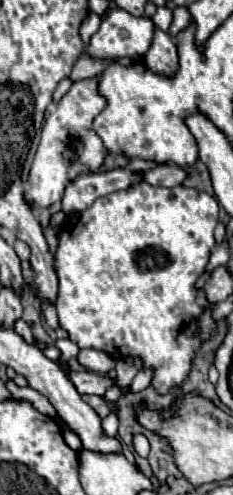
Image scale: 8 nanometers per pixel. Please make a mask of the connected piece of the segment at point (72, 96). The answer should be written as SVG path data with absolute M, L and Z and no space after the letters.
M95 75L89 79L73 81L71 89L59 99L59 103L55 103L45 119L41 141L27 177L29 187L23 195L25 203L29 203L35 211L47 209L53 203L61 201L65 187L73 179L77 179L77 175L89 171L97 173L109 155L109 151L105 151L105 145L101 143L101 137L93 131L93 119L105 109L105 99L97 95L97 79L101 77Z

